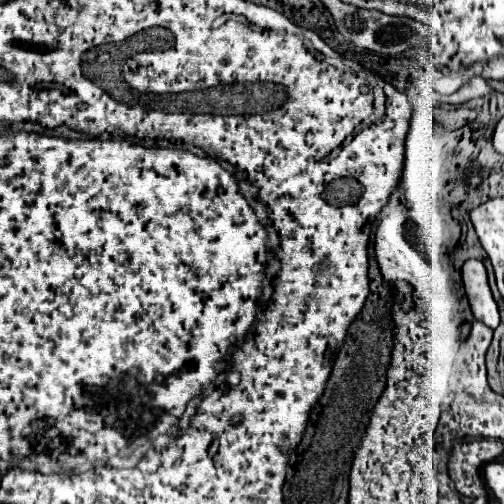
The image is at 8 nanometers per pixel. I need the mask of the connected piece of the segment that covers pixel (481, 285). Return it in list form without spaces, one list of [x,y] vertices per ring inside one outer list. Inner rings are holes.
[[[466,260],[462,266],[462,282],[474,316],[488,324],[490,328],[496,328],[500,324],[500,312],[492,296],[484,264],[480,260]]]

